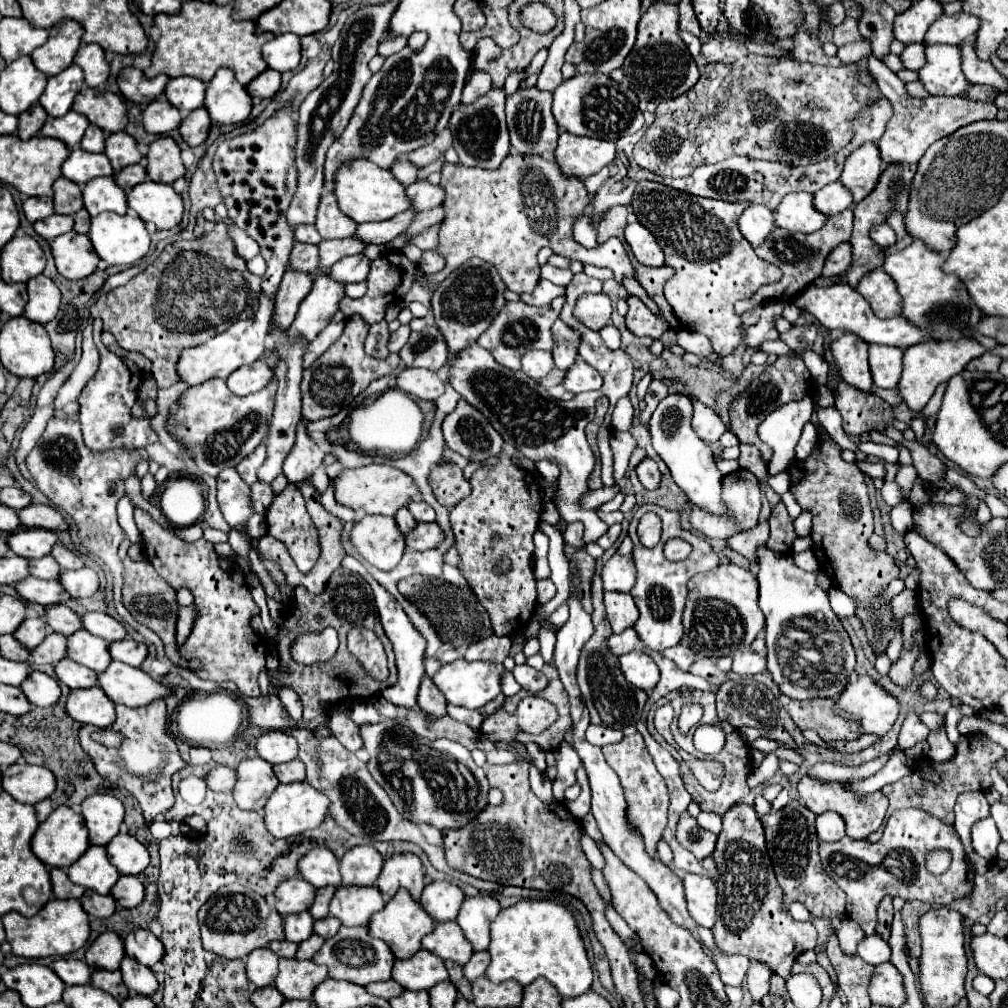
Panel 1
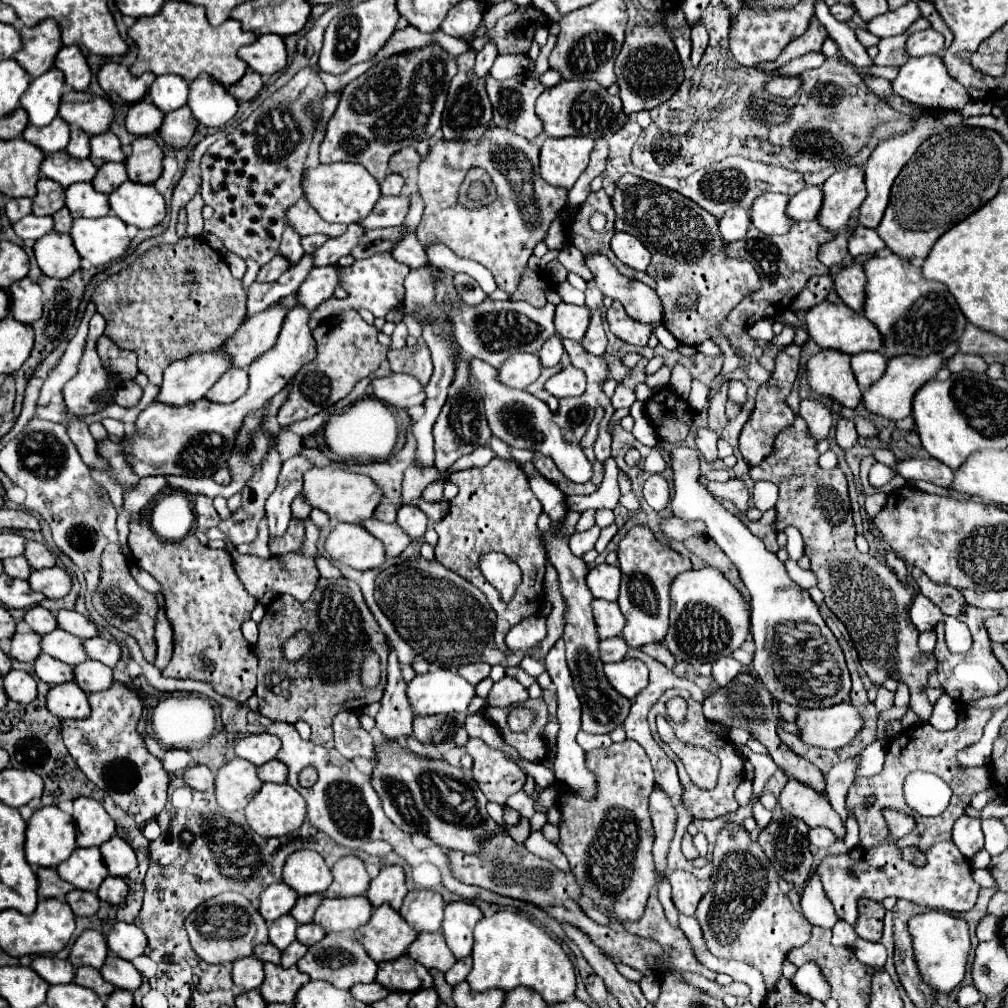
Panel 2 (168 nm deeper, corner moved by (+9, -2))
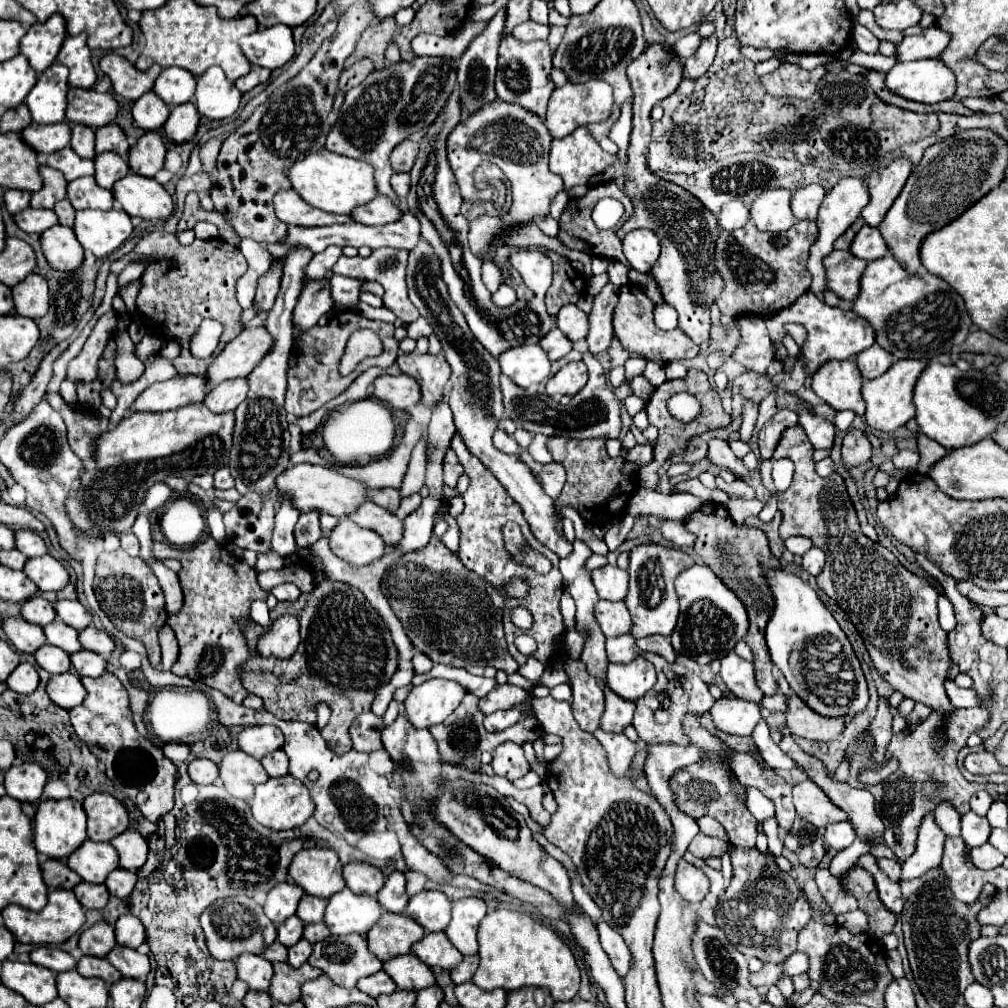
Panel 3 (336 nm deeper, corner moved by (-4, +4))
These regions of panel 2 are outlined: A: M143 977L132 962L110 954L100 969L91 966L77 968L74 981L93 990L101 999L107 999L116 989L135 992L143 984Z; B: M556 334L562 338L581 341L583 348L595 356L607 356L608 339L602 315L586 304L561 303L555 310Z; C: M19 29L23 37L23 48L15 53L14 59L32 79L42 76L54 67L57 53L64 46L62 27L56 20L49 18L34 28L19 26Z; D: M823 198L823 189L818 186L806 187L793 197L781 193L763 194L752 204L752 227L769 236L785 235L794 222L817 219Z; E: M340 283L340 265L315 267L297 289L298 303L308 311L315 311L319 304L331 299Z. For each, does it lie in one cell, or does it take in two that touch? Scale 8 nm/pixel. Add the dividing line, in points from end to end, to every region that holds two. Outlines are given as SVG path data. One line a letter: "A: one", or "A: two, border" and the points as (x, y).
A: two, border (100, 969), (101, 975), (116, 988)
B: two, border (593, 311), (590, 315), (590, 322), (587, 325), (586, 331), (579, 340)
C: one
D: two, border (790, 197), (786, 204), (785, 213), (794, 221)
E: one

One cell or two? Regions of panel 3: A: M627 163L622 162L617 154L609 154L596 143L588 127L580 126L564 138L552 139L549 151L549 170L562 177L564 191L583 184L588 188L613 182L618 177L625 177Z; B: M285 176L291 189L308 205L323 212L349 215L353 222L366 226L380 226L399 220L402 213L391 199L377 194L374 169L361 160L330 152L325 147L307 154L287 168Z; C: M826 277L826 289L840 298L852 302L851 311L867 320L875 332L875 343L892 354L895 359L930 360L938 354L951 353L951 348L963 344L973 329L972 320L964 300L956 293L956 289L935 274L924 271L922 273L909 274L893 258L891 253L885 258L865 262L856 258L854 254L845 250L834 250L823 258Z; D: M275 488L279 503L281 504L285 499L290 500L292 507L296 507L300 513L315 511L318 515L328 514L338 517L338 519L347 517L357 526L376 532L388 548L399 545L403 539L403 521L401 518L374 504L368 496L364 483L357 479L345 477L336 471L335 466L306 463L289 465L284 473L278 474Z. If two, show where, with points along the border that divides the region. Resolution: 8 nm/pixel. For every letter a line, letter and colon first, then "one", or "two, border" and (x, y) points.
A: one
B: two, border (377, 195), (366, 204), (358, 205), (349, 215)
C: two, border (867, 263), (859, 277), (859, 290), (853, 301)
D: two, border (369, 497), (357, 508), (347, 517)

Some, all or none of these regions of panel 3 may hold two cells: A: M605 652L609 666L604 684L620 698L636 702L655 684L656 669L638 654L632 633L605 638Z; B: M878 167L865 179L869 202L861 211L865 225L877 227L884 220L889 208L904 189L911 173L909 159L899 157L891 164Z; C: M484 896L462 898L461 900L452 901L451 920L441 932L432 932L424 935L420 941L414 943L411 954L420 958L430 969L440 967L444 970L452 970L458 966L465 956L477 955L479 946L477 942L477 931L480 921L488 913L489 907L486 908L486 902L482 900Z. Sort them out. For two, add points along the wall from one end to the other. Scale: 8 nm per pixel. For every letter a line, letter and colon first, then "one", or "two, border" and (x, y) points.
A: two, border (638, 654), (627, 663), (609, 663)
B: one
C: two, border (443, 931), (447, 939), (464, 956)

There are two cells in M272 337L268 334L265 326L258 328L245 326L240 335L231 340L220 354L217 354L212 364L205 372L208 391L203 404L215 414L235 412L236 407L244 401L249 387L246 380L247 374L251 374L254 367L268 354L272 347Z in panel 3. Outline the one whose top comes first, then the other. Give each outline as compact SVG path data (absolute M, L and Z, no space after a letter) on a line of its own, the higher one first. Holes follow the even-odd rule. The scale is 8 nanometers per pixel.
M245 326L240 335L231 340L205 372L208 390L225 380L247 378L272 347L272 337L265 326Z
M246 378L225 380L207 391L203 404L215 414L235 412L236 407L246 398L248 390Z

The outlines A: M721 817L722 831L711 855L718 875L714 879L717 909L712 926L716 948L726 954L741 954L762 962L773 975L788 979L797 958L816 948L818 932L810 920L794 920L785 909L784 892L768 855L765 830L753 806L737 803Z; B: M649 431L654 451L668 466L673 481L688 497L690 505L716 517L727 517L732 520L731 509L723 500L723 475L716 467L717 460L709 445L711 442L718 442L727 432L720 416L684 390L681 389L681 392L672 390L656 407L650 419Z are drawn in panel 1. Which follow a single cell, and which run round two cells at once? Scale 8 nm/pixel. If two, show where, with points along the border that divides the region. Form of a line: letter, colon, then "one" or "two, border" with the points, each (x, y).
A: one
B: two, border (693, 397), (691, 400), (692, 417), (690, 424), (693, 431), (708, 443)

